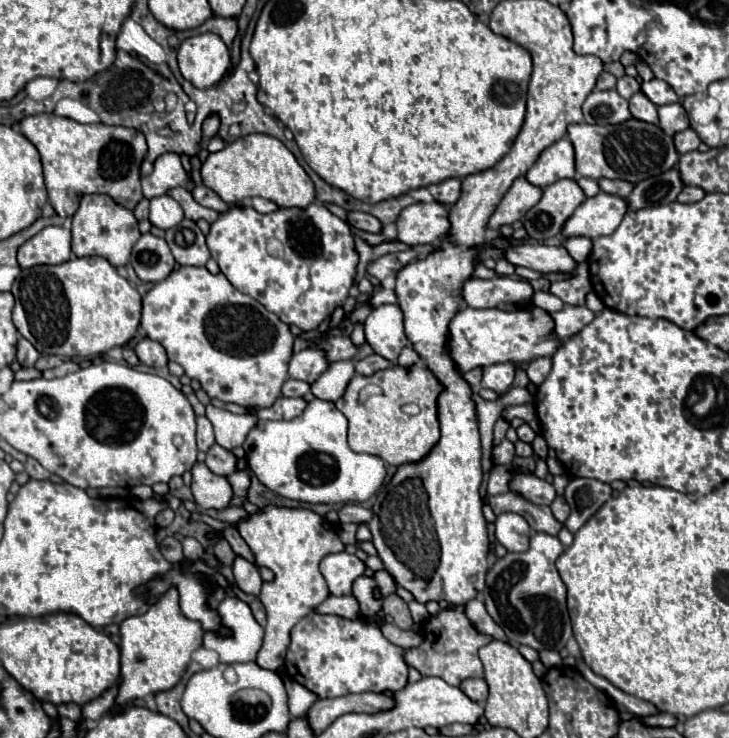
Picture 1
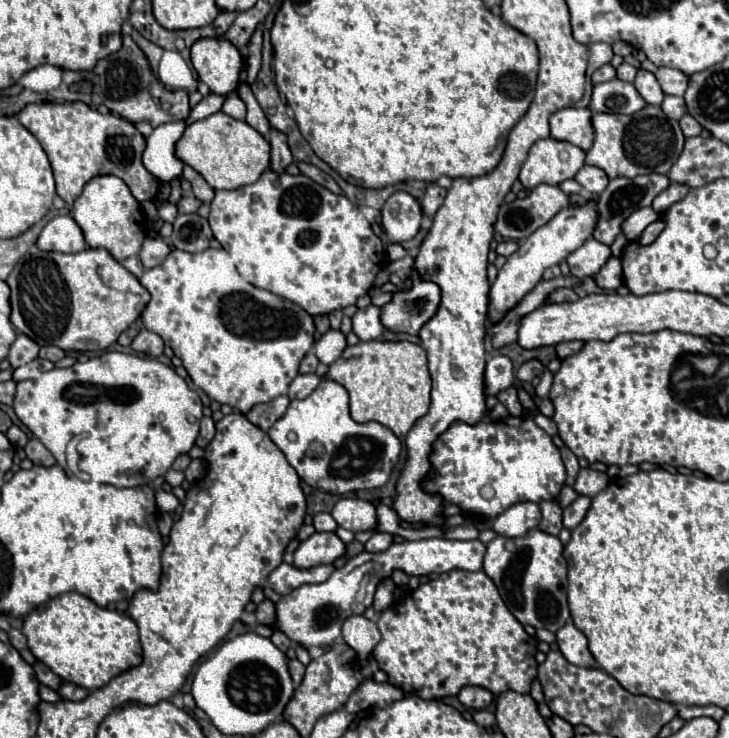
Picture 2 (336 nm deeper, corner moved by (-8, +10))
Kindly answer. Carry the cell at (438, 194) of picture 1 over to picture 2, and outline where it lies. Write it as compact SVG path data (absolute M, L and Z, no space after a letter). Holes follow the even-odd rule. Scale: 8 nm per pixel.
M436 183L428 185L428 189L426 189L426 193L424 193L422 201L420 201L420 205L422 205L422 213L424 213L426 217L432 219L432 217L436 215L436 211L440 209L444 197L446 197L446 189L438 187Z

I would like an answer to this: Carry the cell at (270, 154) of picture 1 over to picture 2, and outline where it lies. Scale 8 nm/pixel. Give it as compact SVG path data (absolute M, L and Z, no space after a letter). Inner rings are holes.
M218 111L184 129L180 141L176 141L176 157L196 169L212 189L238 189L258 181L258 177L268 169L270 143L246 121L232 119Z

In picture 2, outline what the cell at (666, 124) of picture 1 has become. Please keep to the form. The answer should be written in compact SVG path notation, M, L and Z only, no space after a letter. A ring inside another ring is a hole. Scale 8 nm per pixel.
M666 95L660 107L662 107L664 113L668 113L668 117L672 117L672 119L680 119L680 117L686 113L686 103L684 103L684 99L682 99L682 97L674 97L674 95Z

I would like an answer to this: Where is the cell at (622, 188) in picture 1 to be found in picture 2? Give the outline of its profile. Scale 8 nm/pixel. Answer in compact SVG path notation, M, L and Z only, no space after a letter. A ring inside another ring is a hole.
M584 165L584 167L576 173L574 179L576 179L588 193L592 193L592 195L600 195L600 193L606 189L608 181L610 181L602 169L592 167L592 165Z

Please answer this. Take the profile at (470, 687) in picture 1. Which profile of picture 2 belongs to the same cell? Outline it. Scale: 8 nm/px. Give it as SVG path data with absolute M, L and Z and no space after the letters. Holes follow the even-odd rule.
M464 687L458 693L458 699L468 709L488 709L494 701L494 695L484 687Z

